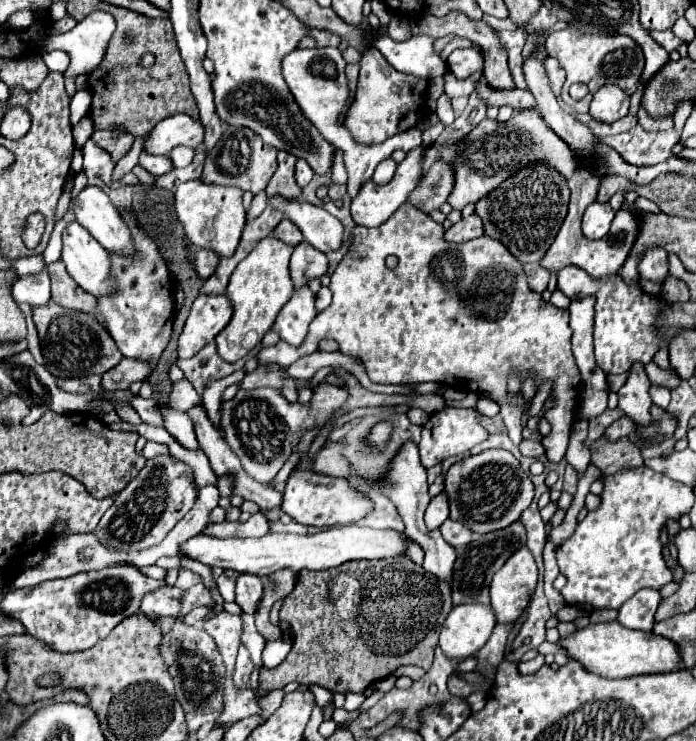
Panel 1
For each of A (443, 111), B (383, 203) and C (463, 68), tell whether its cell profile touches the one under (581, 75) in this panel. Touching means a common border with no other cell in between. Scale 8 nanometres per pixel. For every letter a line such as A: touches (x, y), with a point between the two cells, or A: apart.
A: apart
B: apart
C: apart

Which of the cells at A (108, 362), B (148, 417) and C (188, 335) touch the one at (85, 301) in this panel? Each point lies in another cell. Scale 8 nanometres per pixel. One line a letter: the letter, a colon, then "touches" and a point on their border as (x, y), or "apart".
A: touches (72, 308)
B: apart
C: apart

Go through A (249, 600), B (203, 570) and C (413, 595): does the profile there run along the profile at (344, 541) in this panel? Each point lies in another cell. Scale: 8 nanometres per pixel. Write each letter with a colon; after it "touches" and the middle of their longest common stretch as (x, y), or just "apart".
A: touches (251, 573)
B: touches (196, 559)
C: touches (350, 560)

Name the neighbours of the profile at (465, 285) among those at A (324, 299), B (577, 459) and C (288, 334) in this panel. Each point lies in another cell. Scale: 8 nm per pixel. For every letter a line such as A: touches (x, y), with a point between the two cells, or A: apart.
A: touches (329, 303)
B: touches (570, 435)
C: touches (305, 335)

